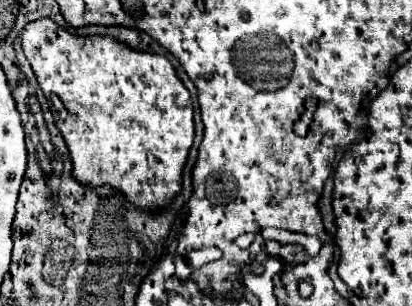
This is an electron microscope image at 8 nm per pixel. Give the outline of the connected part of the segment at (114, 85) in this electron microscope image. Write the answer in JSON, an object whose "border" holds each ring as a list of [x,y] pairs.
{"border":[[[50,18],[28,22],[20,40],[44,96],[56,94],[68,110],[68,118],[58,120],[56,128],[72,158],[72,178],[84,186],[112,186],[144,212],[164,210],[182,190],[182,172],[194,142],[194,106],[190,92],[170,60],[160,54],[134,50],[112,36],[70,34]]]}

